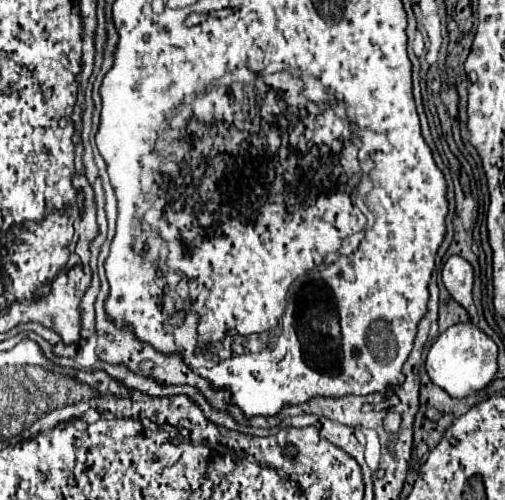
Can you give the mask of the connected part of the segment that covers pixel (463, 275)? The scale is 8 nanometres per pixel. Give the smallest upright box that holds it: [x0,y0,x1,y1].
[443,255,475,315]

